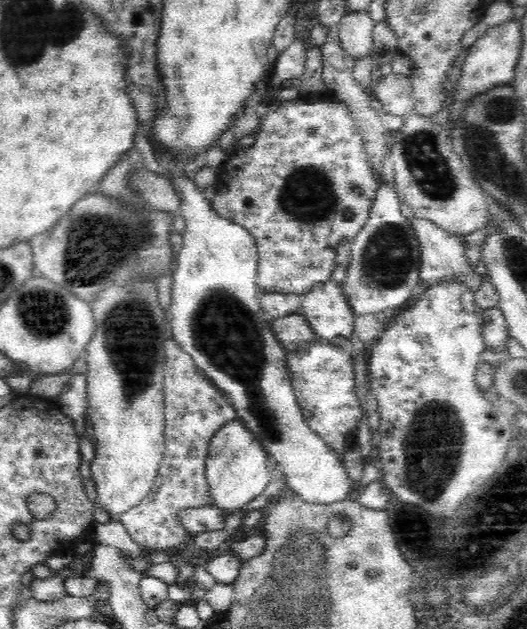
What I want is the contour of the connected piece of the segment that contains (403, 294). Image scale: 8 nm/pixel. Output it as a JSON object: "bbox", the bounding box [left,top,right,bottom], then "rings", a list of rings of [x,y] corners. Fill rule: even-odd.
{"bbox":[340,175,421,316],"rings":[[[381,175],[377,179],[377,191],[369,219],[355,240],[350,242],[352,259],[347,267],[347,277],[340,284],[356,316],[394,313],[411,299],[413,289],[421,284],[421,247],[415,230],[401,213],[401,202],[395,189],[390,188]]]}

